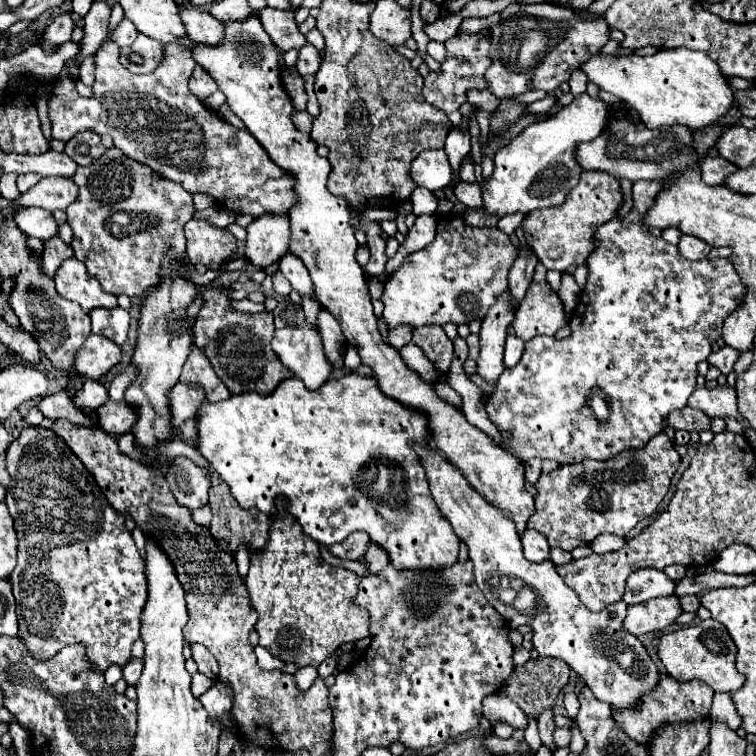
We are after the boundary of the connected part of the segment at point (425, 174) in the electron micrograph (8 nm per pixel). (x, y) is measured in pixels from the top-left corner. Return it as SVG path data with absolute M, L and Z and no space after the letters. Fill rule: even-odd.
M424 150L420 152L410 168L410 176L416 186L430 192L442 190L452 182L452 168L444 150Z

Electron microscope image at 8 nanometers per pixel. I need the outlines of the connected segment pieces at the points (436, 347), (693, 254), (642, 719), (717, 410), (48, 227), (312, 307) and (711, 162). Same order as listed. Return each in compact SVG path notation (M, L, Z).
M442 326L414 328L412 342L424 350L426 358L434 364L436 372L444 374L444 362L452 362L454 348L452 348L452 340L446 336Z
M682 236L678 248L680 248L682 256L688 260L702 260L710 252L710 246L706 242L702 242L700 238L694 238L694 236Z
M668 674L660 676L660 684L654 692L644 694L640 710L618 710L614 712L614 720L620 724L620 728L634 738L640 744L648 744L648 734L656 730L656 726L672 724L672 722L692 722L692 720L704 720L710 716L712 706L712 688L700 680L690 682L678 682Z
M728 384L718 388L696 388L692 392L692 398L688 398L688 404L696 410L702 410L706 416L732 416L740 418L738 406L736 406L736 392Z
M24 208L20 210L20 214L16 214L16 224L20 226L20 230L24 230L24 234L32 238L40 238L42 242L58 236L58 224L52 212L48 210Z
M302 298L302 308L304 308L304 314L306 314L306 322L312 326L312 328L316 328L318 330L318 320L316 320L316 316L318 316L318 312L320 312L320 306L316 304L316 300L310 300L310 298Z
M706 156L702 162L700 162L700 176L702 180L708 184L708 186L720 186L724 182L724 178L728 174L732 174L734 170L738 170L732 162L716 156Z

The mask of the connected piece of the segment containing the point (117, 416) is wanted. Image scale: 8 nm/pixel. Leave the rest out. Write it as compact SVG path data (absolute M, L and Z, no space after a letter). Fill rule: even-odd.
M108 400L104 406L98 408L98 428L104 430L106 434L126 434L132 424L136 422L136 412L122 400L122 402L112 402Z

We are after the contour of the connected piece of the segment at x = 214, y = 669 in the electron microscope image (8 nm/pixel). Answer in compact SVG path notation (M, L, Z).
M192 644L192 652L194 652L194 660L198 664L198 668L204 672L210 680L216 680L218 674L218 662L212 658L212 654L202 646L202 644Z

